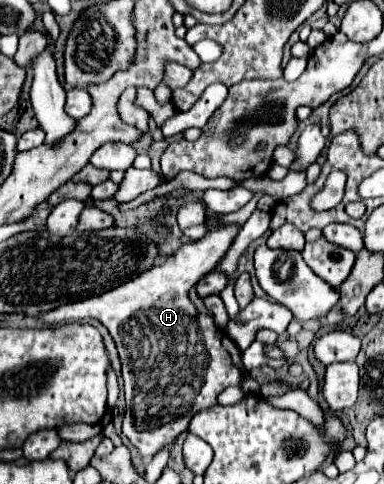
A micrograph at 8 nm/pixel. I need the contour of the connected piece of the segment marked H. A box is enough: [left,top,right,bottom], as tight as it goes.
[42,224,246,462]

